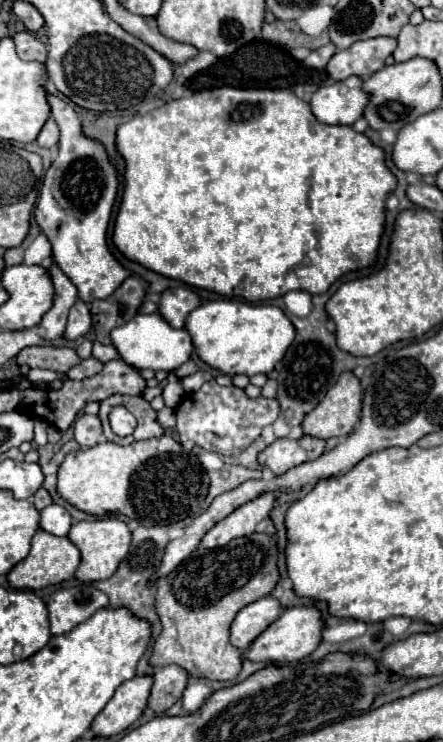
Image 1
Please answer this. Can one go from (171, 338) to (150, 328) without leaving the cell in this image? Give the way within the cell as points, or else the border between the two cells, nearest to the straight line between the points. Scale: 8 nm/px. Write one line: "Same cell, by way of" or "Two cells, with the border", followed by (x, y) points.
Same cell, by way of (161, 333)

